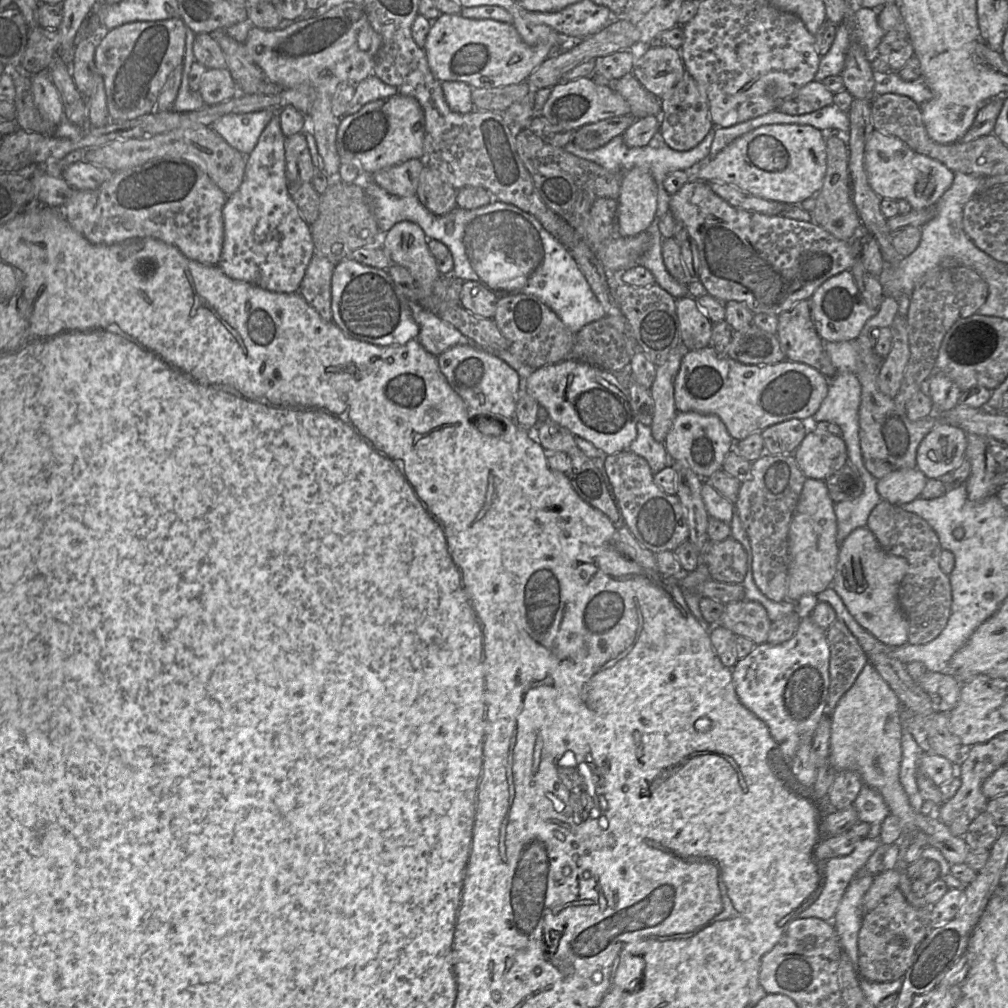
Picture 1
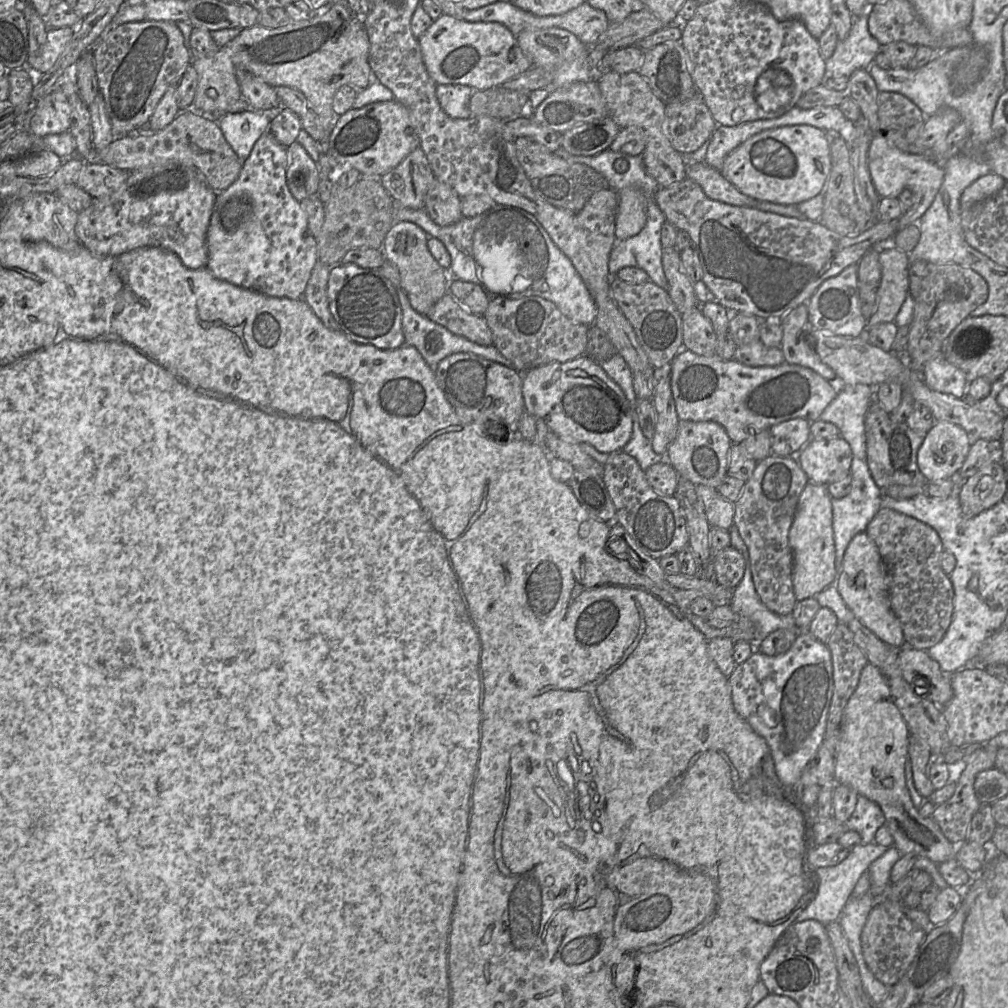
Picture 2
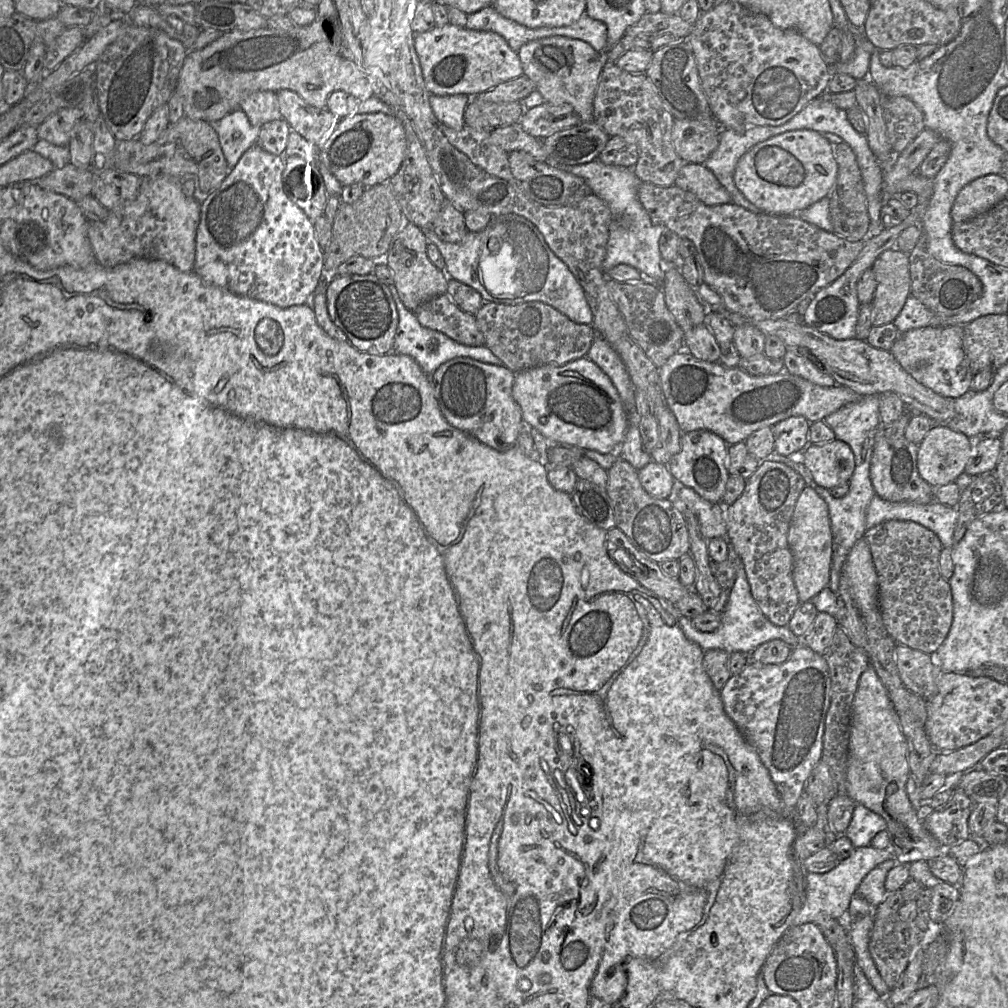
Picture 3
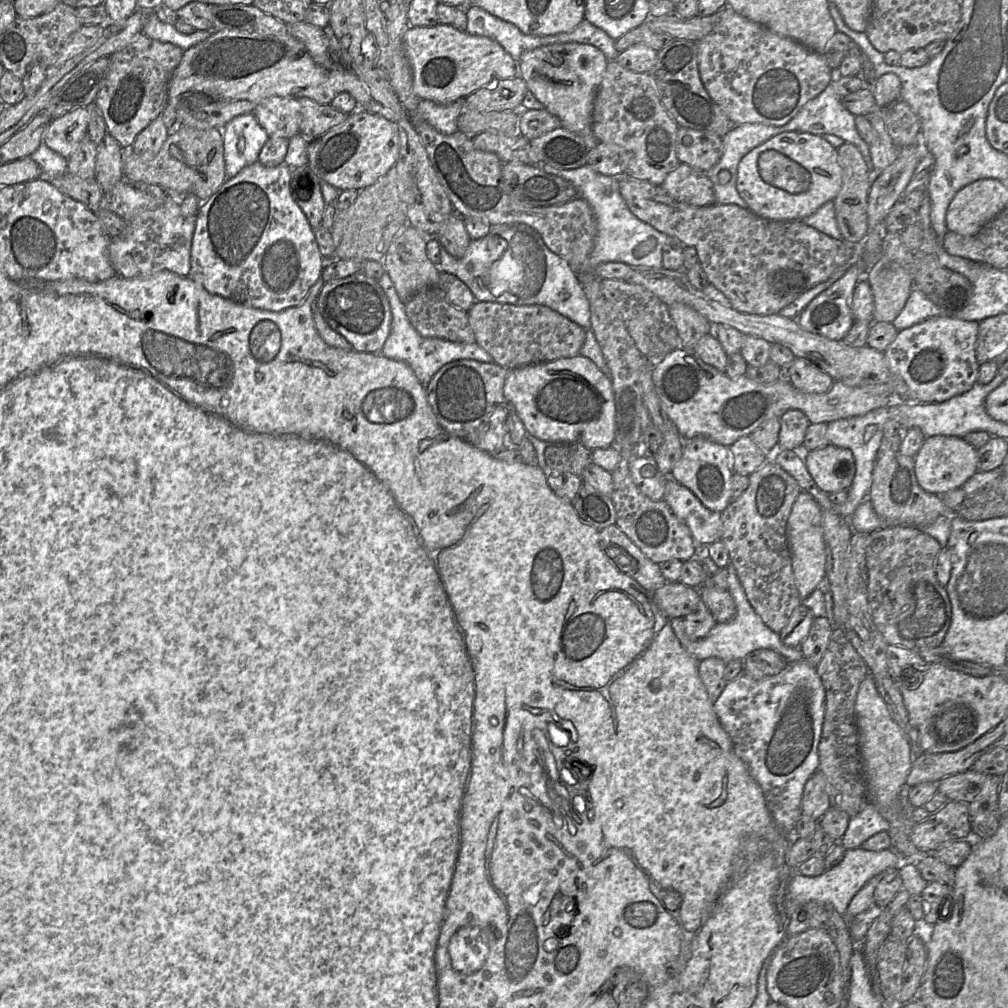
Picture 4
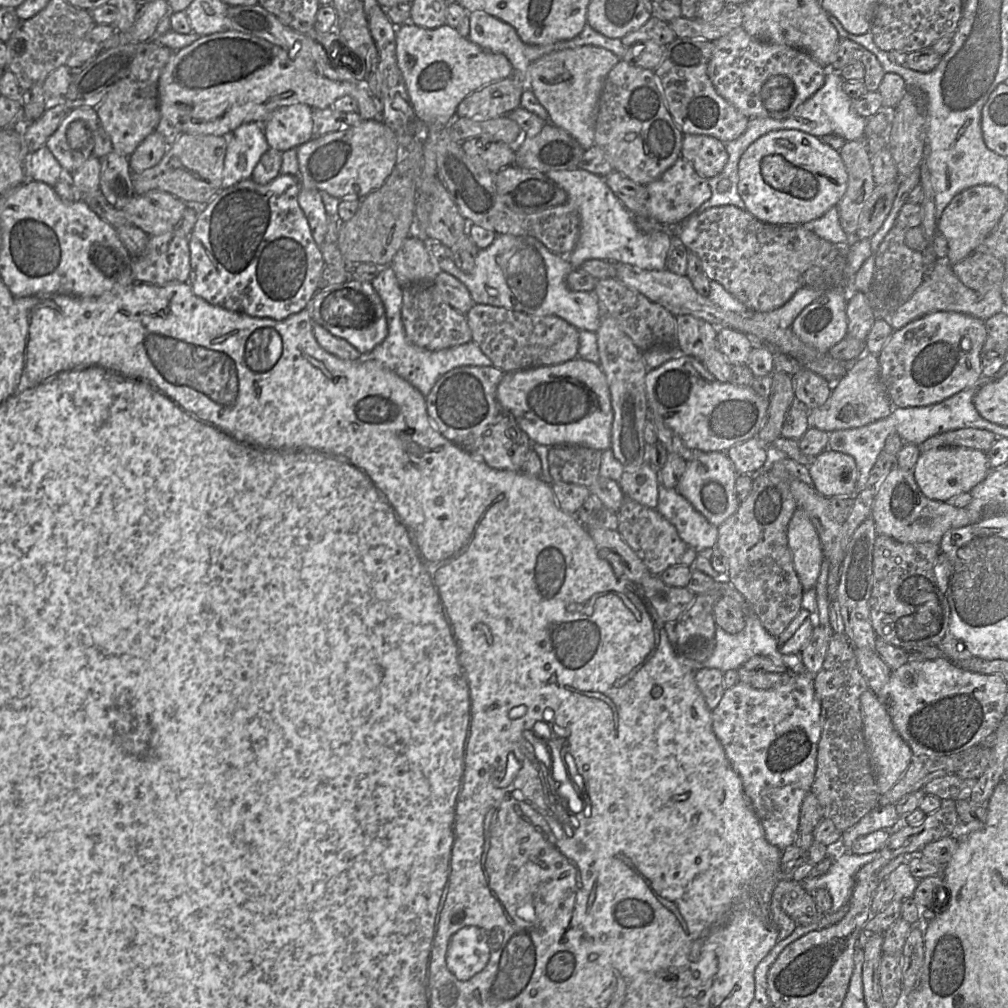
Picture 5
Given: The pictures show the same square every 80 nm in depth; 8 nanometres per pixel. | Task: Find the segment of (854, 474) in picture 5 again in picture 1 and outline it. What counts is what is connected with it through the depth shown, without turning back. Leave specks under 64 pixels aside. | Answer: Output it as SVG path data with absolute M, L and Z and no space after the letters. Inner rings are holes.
M827 432L807 433L793 456L808 479L823 481L848 462L843 438Z

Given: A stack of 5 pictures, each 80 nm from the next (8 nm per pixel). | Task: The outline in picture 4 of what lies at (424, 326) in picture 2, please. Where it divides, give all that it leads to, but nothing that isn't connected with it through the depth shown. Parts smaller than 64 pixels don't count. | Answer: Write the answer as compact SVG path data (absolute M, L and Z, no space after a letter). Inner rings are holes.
M385 272L378 282L388 298L392 313L391 331L380 354L389 359L406 363L423 386L428 385L441 367L455 360L472 359L484 363L494 363L492 356L476 342L455 343L440 338L422 337L410 323L405 312L405 304L401 301L389 274Z

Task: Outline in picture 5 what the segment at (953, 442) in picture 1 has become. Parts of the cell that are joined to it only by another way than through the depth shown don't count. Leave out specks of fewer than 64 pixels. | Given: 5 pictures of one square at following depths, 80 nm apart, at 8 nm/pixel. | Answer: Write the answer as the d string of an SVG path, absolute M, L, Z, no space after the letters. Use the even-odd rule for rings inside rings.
M942 447L920 453L914 467L914 478L920 491L929 499L947 502L952 497L969 492L985 479L990 471L987 455L966 447Z

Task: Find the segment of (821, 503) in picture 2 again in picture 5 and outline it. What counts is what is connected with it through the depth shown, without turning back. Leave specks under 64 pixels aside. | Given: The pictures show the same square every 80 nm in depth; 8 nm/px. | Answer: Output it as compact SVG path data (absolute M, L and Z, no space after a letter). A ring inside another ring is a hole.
M798 507L788 524L787 537L794 570L803 591L814 588L820 572L823 551L814 525Z

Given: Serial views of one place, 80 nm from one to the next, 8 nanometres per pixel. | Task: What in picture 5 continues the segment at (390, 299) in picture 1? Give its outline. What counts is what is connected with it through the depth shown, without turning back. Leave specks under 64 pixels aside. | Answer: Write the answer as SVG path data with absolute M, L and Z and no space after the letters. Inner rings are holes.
M351 277L343 283L320 289L312 298L312 320L368 356L388 334L383 302L371 282Z

